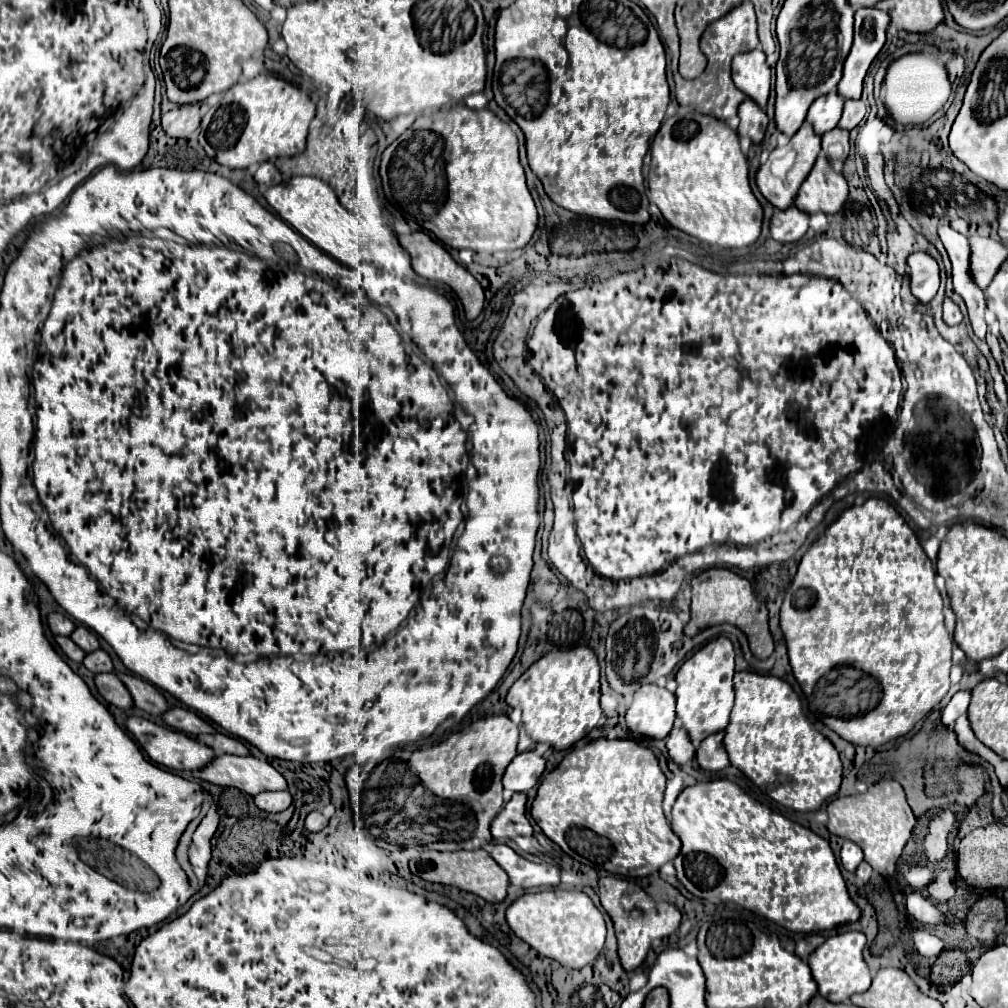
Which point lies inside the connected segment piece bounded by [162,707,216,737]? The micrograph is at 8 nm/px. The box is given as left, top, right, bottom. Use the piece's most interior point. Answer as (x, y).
(178, 718)

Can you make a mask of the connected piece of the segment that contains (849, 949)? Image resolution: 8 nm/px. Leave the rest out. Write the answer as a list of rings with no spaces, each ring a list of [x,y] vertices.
[[[848,931],[848,933],[828,937],[826,943],[822,943],[822,947],[818,947],[818,951],[814,951],[814,955],[810,955],[808,965],[818,983],[818,993],[822,993],[830,1001],[848,1001],[854,993],[862,993],[870,987],[872,975],[862,957],[864,945],[866,945],[864,933]]]

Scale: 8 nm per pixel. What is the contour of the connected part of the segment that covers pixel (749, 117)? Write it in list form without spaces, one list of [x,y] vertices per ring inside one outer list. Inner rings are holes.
[[[746,97],[742,101],[742,107],[738,111],[738,117],[740,117],[738,135],[750,137],[754,145],[762,143],[762,139],[766,135],[766,127],[768,127],[768,115],[752,99]]]

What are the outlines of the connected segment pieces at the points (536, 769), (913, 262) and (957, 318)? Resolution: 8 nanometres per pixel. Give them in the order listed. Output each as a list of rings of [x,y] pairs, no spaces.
[[[534,751],[520,753],[512,759],[512,763],[506,767],[506,773],[502,777],[502,785],[508,791],[530,791],[540,775],[544,773],[546,761],[538,757]]]
[[[914,253],[908,259],[908,269],[910,269],[914,297],[918,297],[918,301],[922,301],[922,303],[930,303],[940,285],[938,263],[930,255]]]
[[[950,297],[944,299],[944,321],[946,321],[948,325],[958,325],[958,323],[962,321],[960,307],[958,307]]]

